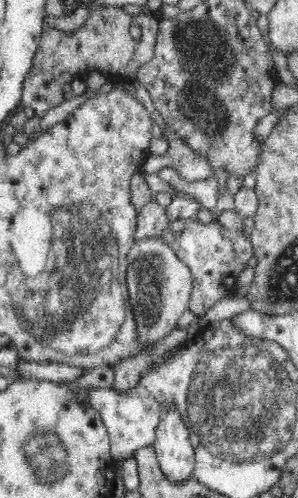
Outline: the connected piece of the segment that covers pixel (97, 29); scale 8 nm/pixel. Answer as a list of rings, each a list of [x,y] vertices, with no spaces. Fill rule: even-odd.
[[[101,5],[89,8],[86,22],[72,34],[45,27],[32,68],[23,82],[22,104],[42,118],[65,99],[64,84],[85,77],[91,70],[133,77],[142,64],[152,60],[158,28],[157,11],[140,11],[139,15],[131,16],[121,8]],[[132,28],[140,28],[140,36],[132,36]]]

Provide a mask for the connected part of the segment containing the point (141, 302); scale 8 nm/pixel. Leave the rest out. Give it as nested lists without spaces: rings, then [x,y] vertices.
[[[161,237],[135,238],[132,248],[127,256],[127,277],[125,282],[128,287],[128,302],[138,326],[138,341],[140,345],[149,345],[150,342],[163,340],[172,331],[177,329],[177,321],[181,314],[189,310],[194,277],[191,269],[184,261],[180,260],[171,245],[164,243]]]

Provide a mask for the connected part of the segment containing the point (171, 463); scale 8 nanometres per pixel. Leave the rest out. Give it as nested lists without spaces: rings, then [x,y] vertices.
[[[175,404],[163,410],[156,426],[153,445],[164,476],[172,482],[190,480],[195,468],[195,448],[181,413]]]

